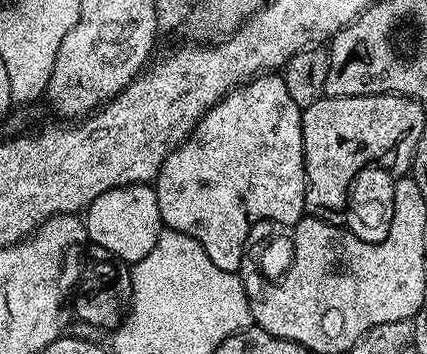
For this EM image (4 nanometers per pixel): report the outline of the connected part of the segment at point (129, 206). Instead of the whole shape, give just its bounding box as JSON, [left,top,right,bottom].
[83,184,163,263]

